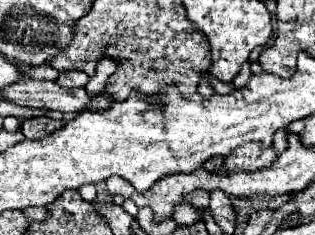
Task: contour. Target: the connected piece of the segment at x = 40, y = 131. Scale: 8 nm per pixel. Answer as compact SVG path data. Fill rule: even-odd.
M43 116L43 118L31 118L31 120L25 120L21 124L21 132L25 138L29 140L41 140L45 136L49 136L51 132L59 130L63 126L61 120L51 120L49 116Z

